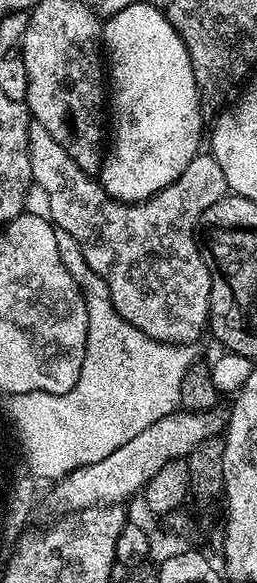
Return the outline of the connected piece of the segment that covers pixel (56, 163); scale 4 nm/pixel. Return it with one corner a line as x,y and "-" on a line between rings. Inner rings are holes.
32,121
28,124
28,148
30,149
30,169
32,170
33,184
42,189
46,189
46,197
50,197
50,213
52,214
51,222
67,238
71,239
80,256
86,261
86,265
94,273
98,273
98,277
102,279
106,285
106,289
110,293
110,301
114,305
114,309
123,319
130,325
134,325
142,333
152,336
159,343
175,343
177,345
195,344
195,339
199,337
208,327
208,310
210,309
210,273
208,266
204,263
204,258
200,255
198,240
196,237
196,228
204,211
212,211
216,206
229,194
228,182
226,181
226,173
222,173
222,165
218,165
218,161
211,153
198,153
192,158
192,164
185,168
183,172
170,185
162,187
157,195
150,196
143,203
123,203
114,197
110,197
106,193
106,189
100,183
99,178
87,175
82,169
78,169
78,165
74,161
74,157
70,157
70,153
66,153
66,149
62,149
62,145
58,145
58,141
54,141
54,137
50,137
50,133
46,133
46,129
41,123

